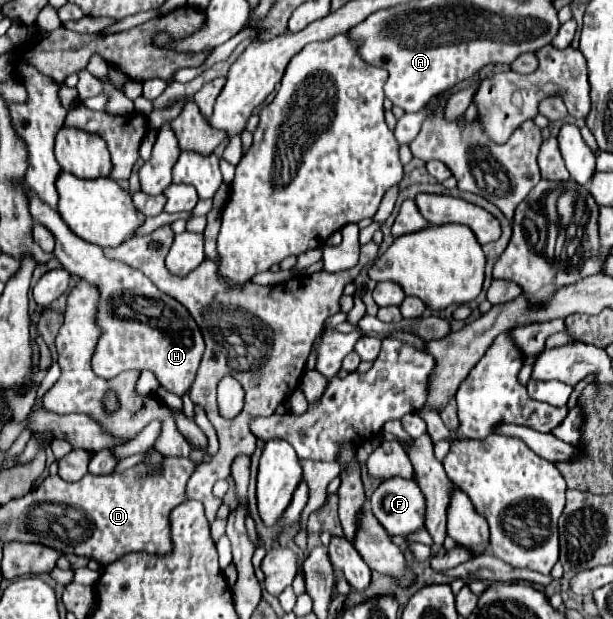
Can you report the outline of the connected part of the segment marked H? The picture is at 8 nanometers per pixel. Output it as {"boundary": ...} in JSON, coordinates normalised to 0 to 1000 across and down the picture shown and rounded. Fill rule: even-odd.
{"boundary":[[[42,296],[39,302],[46,312],[46,338],[52,354],[85,373],[91,386],[91,418],[108,438],[160,464],[163,548],[150,574],[153,603],[166,612],[183,612],[199,599],[232,603],[235,596],[241,596],[254,606],[254,616],[271,632],[297,641],[307,632],[310,619],[316,619],[333,570],[330,538],[303,496],[277,477],[258,470],[258,464],[251,464],[251,457],[245,457],[245,451],[232,444],[232,438],[206,425],[173,418],[160,396],[140,393],[137,386],[121,380],[85,334],[75,334],[75,328],[69,328]]]}

